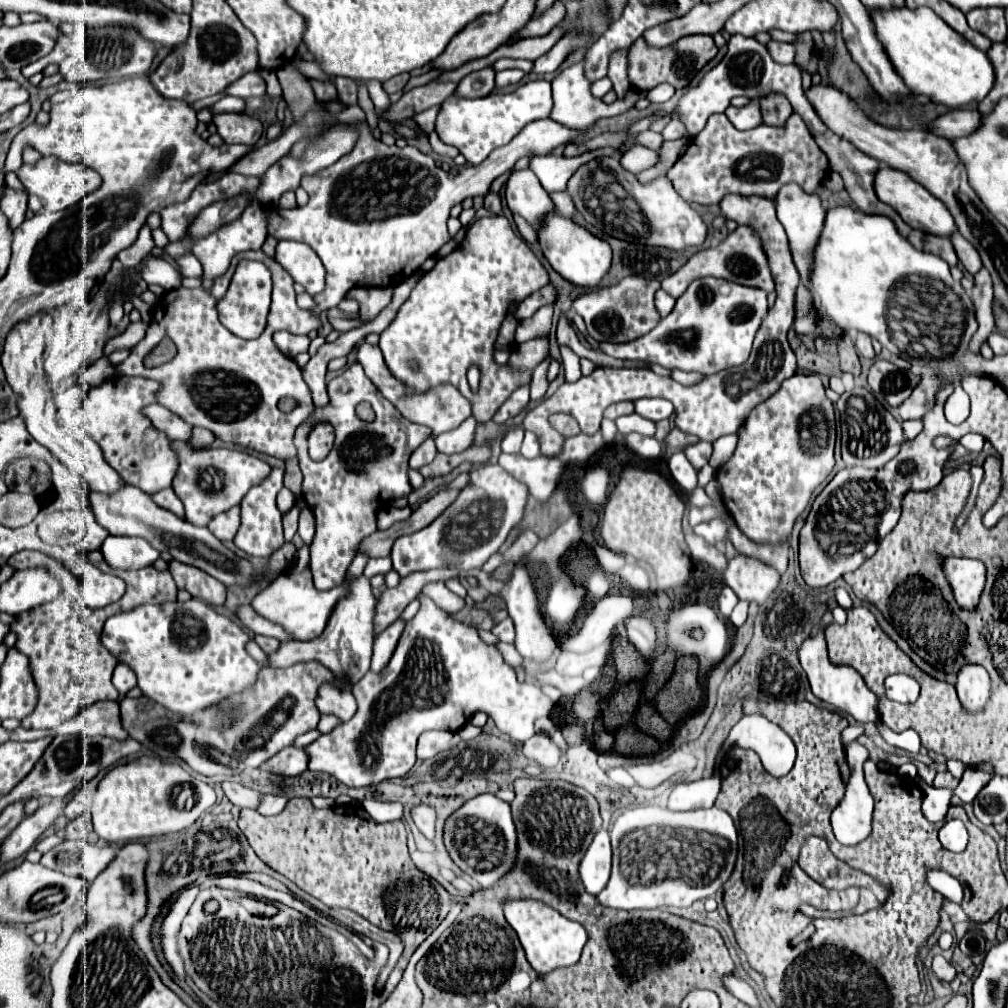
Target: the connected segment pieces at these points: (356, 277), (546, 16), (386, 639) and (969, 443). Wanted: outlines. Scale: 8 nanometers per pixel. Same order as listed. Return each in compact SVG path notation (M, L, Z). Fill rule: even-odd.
M539 119L529 123L509 145L495 149L481 165L471 167L465 165L455 171L443 171L441 167L435 165L435 161L421 153L417 147L403 147L399 149L397 145L385 145L379 139L375 139L369 131L367 123L359 125L359 139L355 147L343 155L337 163L329 165L327 169L321 169L313 175L303 175L301 187L311 187L311 197L305 207L295 207L295 209L275 209L269 217L269 235L275 239L293 239L293 241L303 241L313 247L313 251L319 255L327 275L325 275L325 289L317 295L313 295L315 307L309 309L313 317L319 317L323 311L329 311L335 307L341 299L345 299L345 293L353 287L395 287L401 281L405 281L405 275L411 277L421 269L421 265L435 255L449 239L447 231L447 219L449 219L449 209L467 199L467 197L477 197L485 195L491 187L491 183L513 169L513 165L527 155L547 155L559 145L573 143L583 131L569 129L565 125L557 125L553 119Z
M553 3L553 7L549 11L545 11L539 19L533 19L529 21L521 31L517 31L513 35L513 39L519 39L519 37L537 37L537 35L547 35L565 15L565 7L563 3Z
M397 621L393 625L389 625L389 629L385 629L373 643L373 657L371 657L371 671L373 673L379 673L387 667L389 663L389 657L393 655L395 647L397 647L397 641L403 633L403 627L405 627L405 621Z
M969 433L969 435L965 435L965 437L961 439L961 445L963 445L965 449L973 451L973 453L979 453L979 451L983 449L983 443L985 443L985 439L983 439L981 435L977 435L977 433Z

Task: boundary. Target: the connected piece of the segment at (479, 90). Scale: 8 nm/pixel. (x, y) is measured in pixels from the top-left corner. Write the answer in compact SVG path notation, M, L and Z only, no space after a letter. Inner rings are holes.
M485 67L481 71L473 71L467 77L463 77L453 95L466 98L485 97L493 91L493 87L495 87L495 69Z

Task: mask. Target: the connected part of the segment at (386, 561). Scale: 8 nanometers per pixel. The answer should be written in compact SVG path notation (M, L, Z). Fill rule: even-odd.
M373 557L373 559L367 563L363 575L365 575L365 577L373 577L373 575L377 575L377 573L387 573L389 569L391 569L391 557Z

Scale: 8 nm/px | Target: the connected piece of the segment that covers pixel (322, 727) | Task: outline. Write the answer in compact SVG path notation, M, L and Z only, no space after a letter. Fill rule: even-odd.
M323 715L321 721L319 721L319 725L317 725L317 729L319 729L321 733L329 733L329 731L333 731L337 725L341 725L341 719L339 719L339 717L335 717L335 715Z

